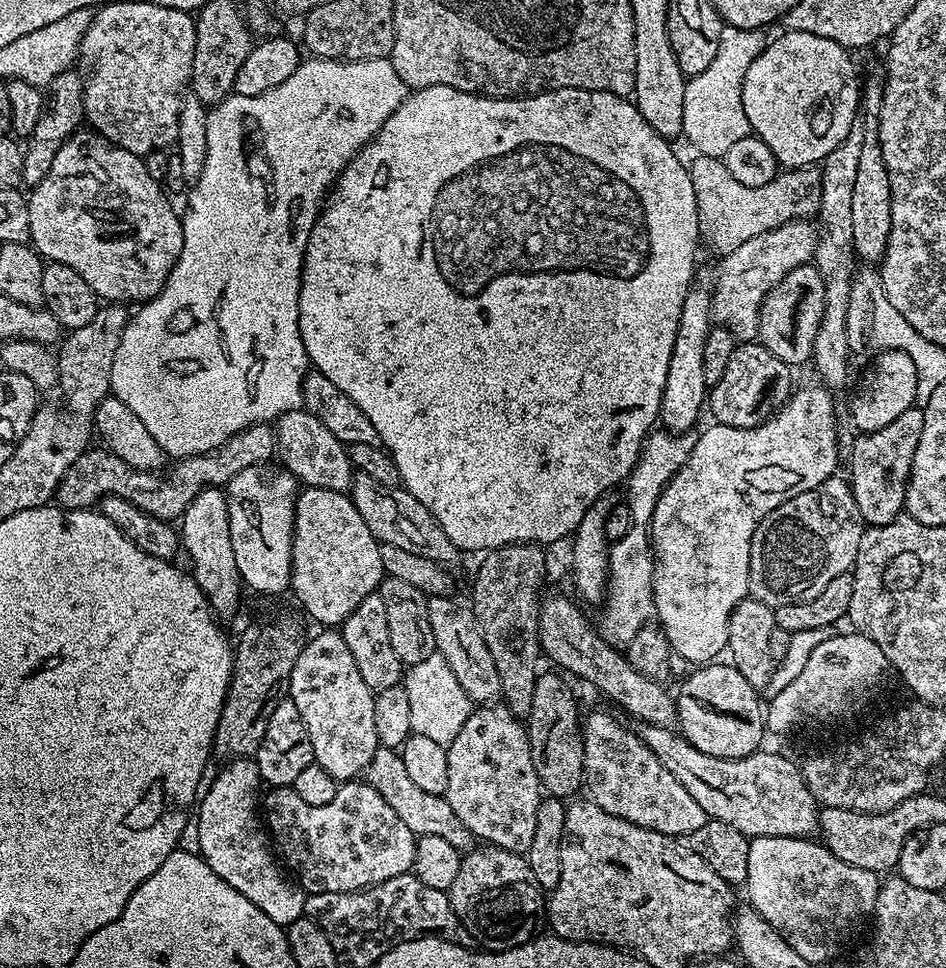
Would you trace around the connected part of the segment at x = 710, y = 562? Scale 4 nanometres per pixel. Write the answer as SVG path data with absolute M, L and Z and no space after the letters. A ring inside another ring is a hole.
M797 387L792 395L789 396L788 401L779 410L773 411L765 419L764 423L759 424L756 428L739 428L738 426L726 426L715 422L709 423L709 428L700 437L695 437L685 464L678 469L668 481L668 484L661 490L661 496L657 500L657 505L654 506L650 529L650 539L654 553L654 567L652 570L652 597L656 603L654 616L658 621L659 627L663 628L673 653L687 660L689 665L703 666L715 661L719 657L716 655L720 651L723 653L728 647L728 623L730 622L731 612L748 596L750 546L754 538L754 530L758 530L762 518L766 518L766 514L770 514L774 510L778 510L778 506L782 506L782 502L786 502L806 490L814 490L814 486L826 482L826 478L830 478L837 471L836 459L842 455L842 449L838 443L836 406L832 402L833 393L827 387L819 387Z

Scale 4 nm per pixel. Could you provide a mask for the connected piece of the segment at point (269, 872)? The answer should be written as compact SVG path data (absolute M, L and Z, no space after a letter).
M237 758L223 766L225 768L213 778L208 789L203 789L198 800L200 813L195 813L194 819L198 822L199 855L222 882L230 882L238 894L246 894L266 918L281 926L293 924L304 916L306 893L295 879L286 875L270 847L269 833L258 815L262 804L262 781L256 761Z

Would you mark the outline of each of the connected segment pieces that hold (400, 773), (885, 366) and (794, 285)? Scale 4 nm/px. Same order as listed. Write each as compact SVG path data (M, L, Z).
M379 747L376 749L374 758L364 768L362 773L363 783L369 784L382 798L386 798L390 810L410 826L410 830L418 838L422 836L433 836L434 838L446 838L450 846L461 850L468 850L473 847L474 837L472 831L468 829L450 810L450 802L444 796L435 796L426 794L426 790L421 790L414 781L411 780L410 774L406 770L406 762L402 762L399 751L395 748Z
M888 350L877 353L864 374L861 376L858 386L854 390L854 398L850 402L850 414L853 424L858 428L859 433L873 433L884 426L890 425L900 414L912 408L916 404L918 374L914 362L908 354L900 350Z
M809 262L800 265L778 286L774 286L764 296L760 307L760 321L758 322L758 340L782 362L789 366L809 363L812 360L814 342L818 334L818 326L822 322L822 310L824 309L824 287L822 286L822 274L818 274L815 263Z

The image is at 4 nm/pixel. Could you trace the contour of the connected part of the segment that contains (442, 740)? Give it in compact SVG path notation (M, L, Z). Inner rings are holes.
M433 654L423 662L411 665L403 673L402 685L409 699L412 732L445 746L452 744L454 738L458 738L458 730L462 730L466 718L473 712L474 703L459 685L446 658Z

